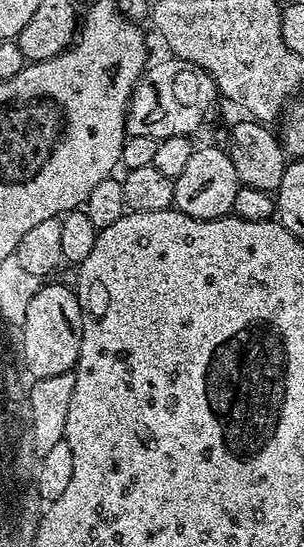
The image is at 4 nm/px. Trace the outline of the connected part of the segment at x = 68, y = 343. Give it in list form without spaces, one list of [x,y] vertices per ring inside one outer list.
[[[51,282],[41,285],[26,307],[28,332],[25,335],[25,346],[28,363],[36,379],[58,376],[67,370],[75,371],[82,348],[82,308],[75,289],[71,285]]]

